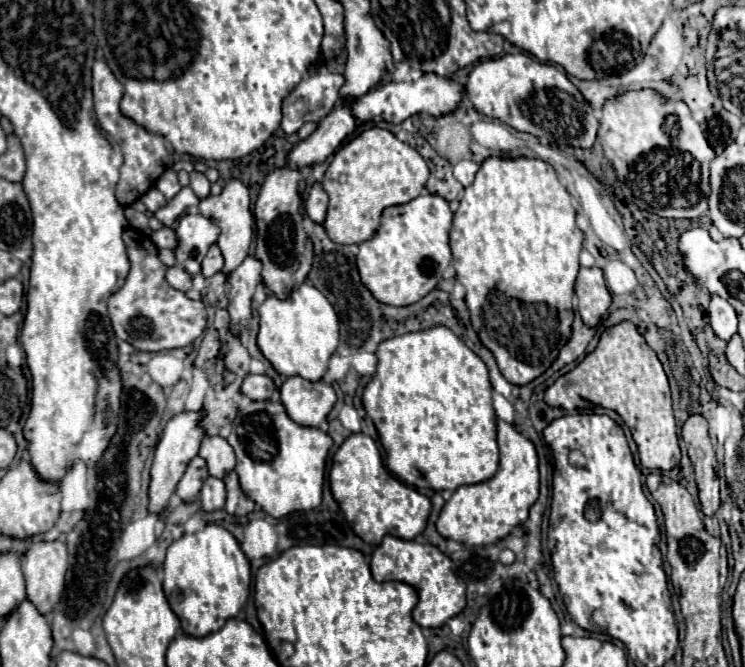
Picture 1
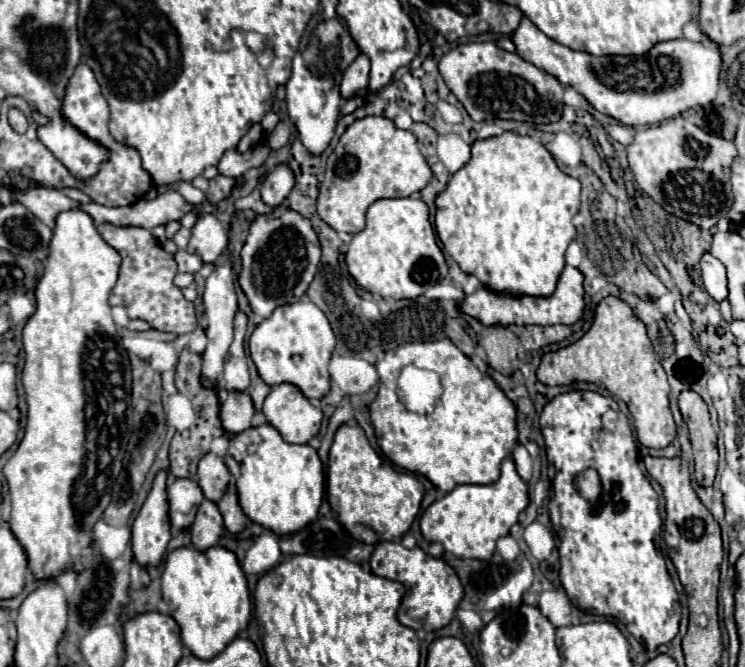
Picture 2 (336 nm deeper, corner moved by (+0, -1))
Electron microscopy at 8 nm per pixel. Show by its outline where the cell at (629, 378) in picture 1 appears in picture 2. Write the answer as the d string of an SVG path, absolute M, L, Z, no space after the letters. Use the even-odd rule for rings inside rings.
M606 296L598 302L594 322L578 342L556 352L546 352L536 374L548 386L592 382L622 398L634 418L638 442L646 448L666 448L676 438L676 424L668 406L670 386L666 372L654 356L644 322L616 296Z

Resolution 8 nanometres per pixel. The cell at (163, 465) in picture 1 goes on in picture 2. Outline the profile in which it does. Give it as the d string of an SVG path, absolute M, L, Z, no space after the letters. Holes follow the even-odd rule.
M158 472L152 492L132 522L132 556L142 568L158 566L170 542L166 480L168 472Z

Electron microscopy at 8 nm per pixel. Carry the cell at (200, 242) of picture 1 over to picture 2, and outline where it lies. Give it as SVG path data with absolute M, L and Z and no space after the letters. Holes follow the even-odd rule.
M206 214L192 228L192 238L186 250L198 254L202 262L214 264L220 258L220 254L226 250L226 246L228 246L228 238L224 226L218 222L214 214Z

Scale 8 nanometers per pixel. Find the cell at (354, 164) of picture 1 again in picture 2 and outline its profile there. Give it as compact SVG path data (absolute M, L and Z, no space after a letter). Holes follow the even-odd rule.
M366 116L346 128L328 156L326 174L320 184L318 214L334 230L356 234L364 228L364 216L372 202L380 198L406 198L420 192L430 178L432 170L410 130L400 130L382 116Z

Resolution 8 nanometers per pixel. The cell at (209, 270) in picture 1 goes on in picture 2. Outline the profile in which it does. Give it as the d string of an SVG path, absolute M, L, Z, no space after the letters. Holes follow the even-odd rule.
M178 250L174 254L174 260L178 264L178 272L198 272L202 268L202 260L196 254L190 254L186 250Z

